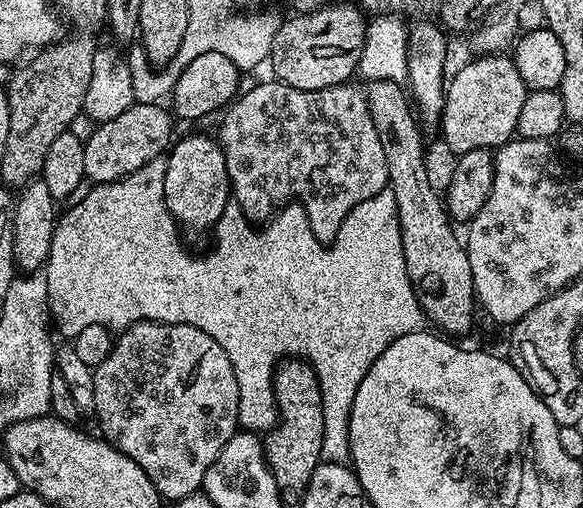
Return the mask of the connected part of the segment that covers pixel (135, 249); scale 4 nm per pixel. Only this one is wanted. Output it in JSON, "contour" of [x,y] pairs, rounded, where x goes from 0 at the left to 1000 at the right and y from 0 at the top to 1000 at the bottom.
{"contour":[[[276,307],[268,313],[261,313],[254,321],[247,321],[244,329],[233,337],[226,337],[218,348],[206,350],[204,356],[178,356],[163,362],[151,376],[151,384],[144,384],[144,392],[125,398],[118,407],[120,413],[113,421],[101,425],[93,439],[93,461],[89,463],[89,486],[86,488],[86,500],[79,512],[75,524],[75,535],[79,539],[79,555],[82,557],[82,596],[86,598],[84,622],[89,626],[89,640],[94,650],[101,648],[115,667],[125,667],[134,661],[137,652],[144,652],[144,644],[158,644],[160,640],[178,640],[184,644],[214,644],[235,630],[256,628],[259,632],[283,632],[286,638],[316,638],[336,644],[343,652],[350,652],[357,659],[364,659],[364,667],[370,667],[370,675],[377,675],[377,683],[384,683],[384,699],[391,699],[391,707],[398,715],[401,724],[401,736],[405,738],[405,754],[408,756],[408,833],[415,841],[443,841],[436,837],[456,837],[455,841],[465,839],[470,827],[479,823],[477,801],[470,785],[470,730],[473,720],[479,717],[480,707],[489,705],[496,699],[504,707],[523,707],[532,713],[539,722],[539,734],[545,742],[545,758],[552,764],[552,807],[556,809],[556,872],[552,874],[552,898],[563,907],[585,907],[592,909],[600,896],[600,805],[605,799],[607,787],[611,785],[611,774],[614,770],[616,754],[631,738],[631,730],[638,722],[638,715],[645,709],[660,687],[671,679],[679,667],[686,667],[686,659],[700,659],[702,656],[715,656],[726,646],[724,632],[727,634],[727,618],[724,612],[724,596],[717,589],[717,579],[712,571],[710,559],[703,555],[703,543],[696,537],[696,520],[693,518],[693,494],[690,492],[690,445],[683,439],[683,421],[676,406],[676,378],[669,370],[655,374],[652,384],[645,384],[638,392],[631,392],[624,400],[617,400],[607,409],[597,425],[587,445],[580,449],[578,459],[573,461],[569,472],[564,478],[554,478],[547,469],[539,465],[539,457],[532,447],[532,433],[525,423],[525,411],[518,404],[509,400],[499,400],[485,406],[451,447],[437,447],[417,419],[417,411],[407,404],[407,400],[396,400],[384,407],[384,423],[374,435],[370,445],[370,461],[374,459],[374,476],[367,482],[367,492],[362,498],[353,498],[348,506],[331,506],[322,492],[312,484],[312,474],[305,469],[309,461],[309,445],[300,435],[298,425],[288,415],[285,406],[285,394],[281,392],[281,368],[278,366],[278,354],[285,343],[285,309]]]}

